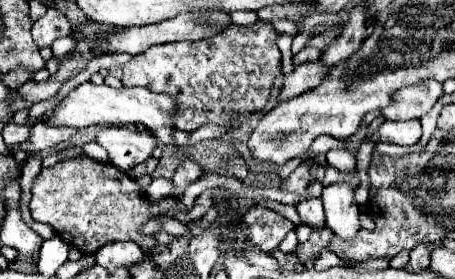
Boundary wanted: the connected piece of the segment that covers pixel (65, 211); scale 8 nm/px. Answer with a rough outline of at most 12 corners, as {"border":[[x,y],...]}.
{"border":[[85,154],[41,168],[35,222],[83,254],[117,240],[157,246],[137,182]]}

